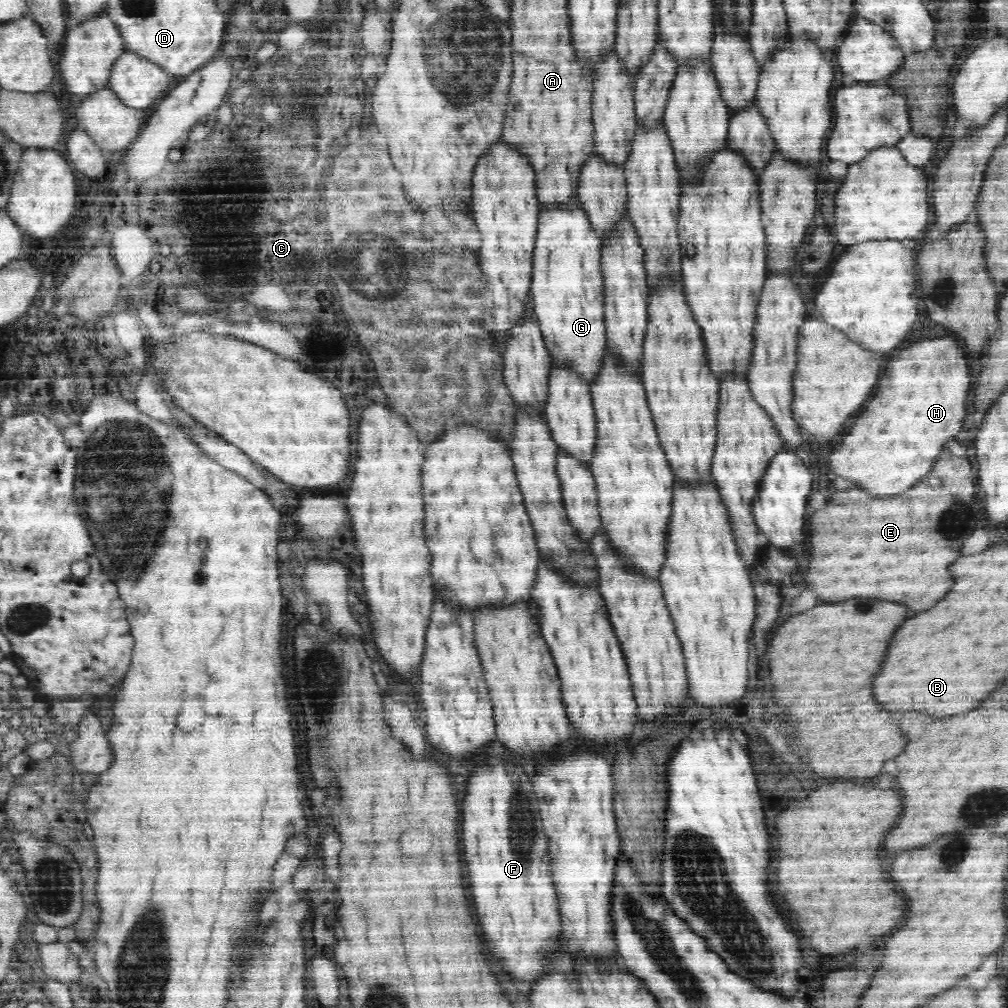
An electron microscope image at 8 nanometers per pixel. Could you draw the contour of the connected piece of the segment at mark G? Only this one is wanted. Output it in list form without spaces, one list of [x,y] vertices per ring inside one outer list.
[[[580,202],[569,209],[548,207],[540,210],[538,228],[533,250],[533,270],[531,280],[532,314],[538,321],[546,350],[550,351],[551,362],[566,367],[580,375],[588,384],[600,375],[607,350],[605,325],[605,285],[601,269],[601,248],[598,234],[590,226],[590,219],[582,210]]]

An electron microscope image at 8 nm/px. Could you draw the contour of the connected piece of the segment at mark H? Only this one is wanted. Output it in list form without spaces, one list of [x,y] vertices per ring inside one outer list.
[[[950,336],[922,340],[912,344],[908,350],[902,350],[894,360],[888,362],[882,378],[878,380],[874,398],[842,436],[840,444],[830,452],[830,456],[826,456],[828,470],[834,476],[848,478],[854,482],[854,486],[874,492],[874,496],[896,496],[910,490],[930,472],[940,450],[943,450],[942,446],[963,430],[962,420],[968,410],[966,398],[970,392],[970,370],[966,351],[958,343]]]

